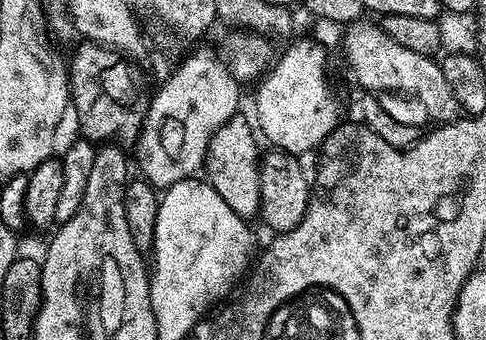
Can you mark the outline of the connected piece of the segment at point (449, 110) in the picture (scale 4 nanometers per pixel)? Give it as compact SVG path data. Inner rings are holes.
M378 25L367 26L349 35L345 40L345 58L354 78L367 92L392 90L395 94L408 94L423 109L431 124L454 122L460 117L459 105L453 96L453 88L449 88L449 80L445 80L442 65L434 57L403 47L383 33Z

